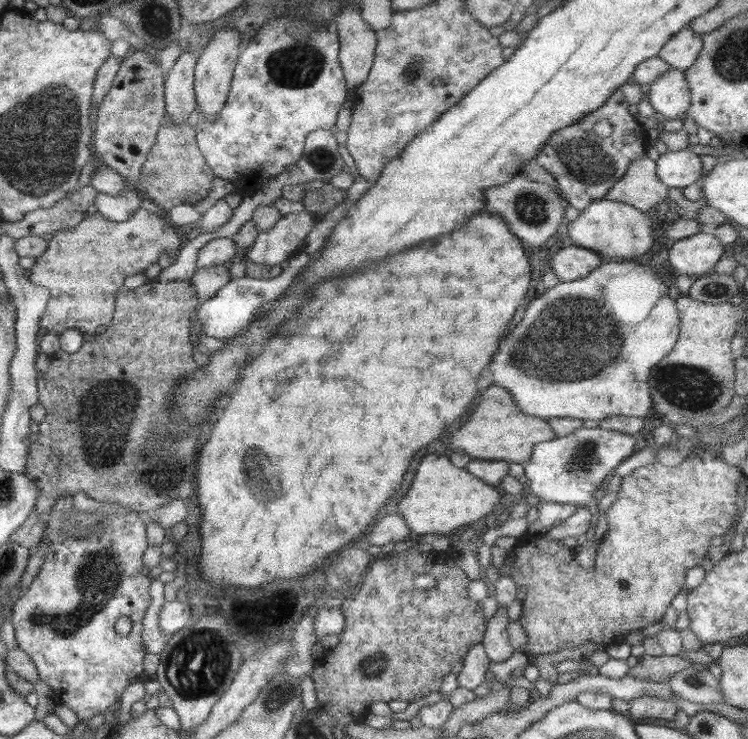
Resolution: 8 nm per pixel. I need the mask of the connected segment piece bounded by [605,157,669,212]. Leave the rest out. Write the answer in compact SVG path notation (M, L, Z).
M650 158L632 162L624 176L613 184L606 199L625 202L642 212L668 201L668 187L656 176L656 164Z

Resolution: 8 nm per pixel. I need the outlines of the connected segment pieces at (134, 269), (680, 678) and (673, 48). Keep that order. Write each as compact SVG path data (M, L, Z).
M140 207L132 218L125 222L114 222L100 213L87 214L83 220L70 228L58 230L48 241L44 253L36 257L36 264L27 271L28 279L36 285L42 285L49 290L50 300L40 318L40 327L46 332L57 335L68 328L77 328L90 335L103 333L113 319L115 298L118 289L124 286L127 276L144 272L150 265L156 264L162 254L177 257L180 250L180 238L174 232L174 227L165 215L159 212L149 212Z
M688 666L676 671L669 680L669 687L683 700L701 705L724 702L719 679L706 667Z
M686 26L664 43L658 57L674 66L674 69L685 71L694 64L703 46L702 35Z

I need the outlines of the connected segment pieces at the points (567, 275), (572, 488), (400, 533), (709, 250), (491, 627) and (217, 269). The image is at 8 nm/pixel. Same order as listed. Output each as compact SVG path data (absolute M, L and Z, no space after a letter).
M571 245L559 249L554 254L549 268L552 268L558 280L570 282L588 276L602 262L604 260L596 252Z
M580 427L563 437L555 437L534 445L532 455L528 461L523 462L524 476L528 480L528 488L532 492L532 501L550 502L571 507L586 507L594 510L599 499L599 491L602 491L608 477L614 474L617 466L627 457L634 454L636 438L630 434L622 434L616 430L604 430L604 428Z
M387 514L370 526L368 532L364 534L364 538L372 546L384 546L388 542L402 542L410 533L411 530L408 528L407 522L404 522L402 516Z
M702 232L675 240L669 250L668 262L676 275L681 273L700 278L708 275L727 252L712 234Z
M499 608L495 613L489 620L481 644L491 662L502 663L510 659L514 652L506 632L506 626L509 624L506 608Z
M229 264L197 267L188 281L196 289L198 305L212 298L222 286L232 279Z

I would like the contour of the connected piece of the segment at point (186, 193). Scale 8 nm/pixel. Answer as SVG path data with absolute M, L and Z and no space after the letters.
M166 120L158 130L156 142L147 155L136 188L163 212L178 203L186 202L194 206L212 188L215 174L198 149L196 135L196 130L187 122L177 124Z

